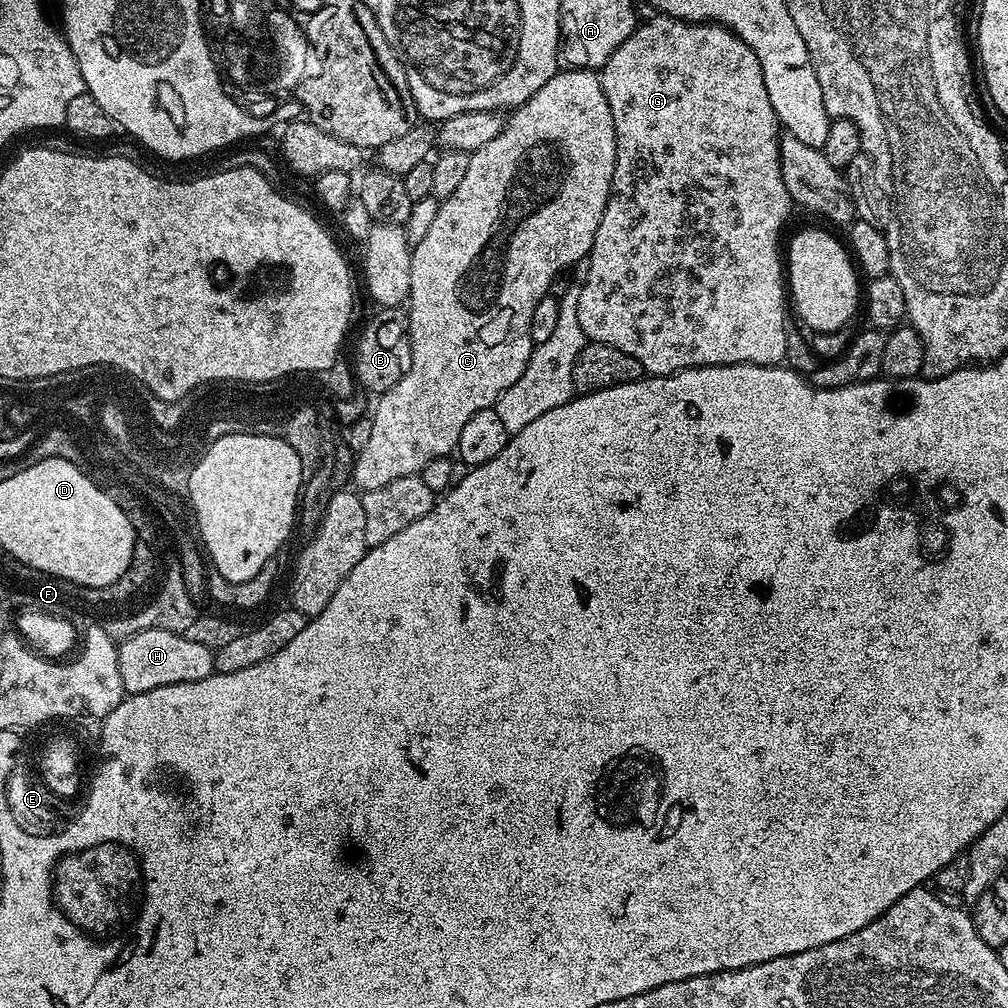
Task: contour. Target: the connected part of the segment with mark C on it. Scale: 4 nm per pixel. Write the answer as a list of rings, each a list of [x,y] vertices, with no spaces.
[[[568,68],[558,70],[538,94],[534,94],[524,104],[511,109],[510,115],[505,119],[504,129],[498,138],[486,142],[482,150],[471,153],[470,166],[466,170],[462,183],[454,194],[440,200],[440,209],[434,217],[430,230],[412,248],[412,261],[410,262],[410,294],[406,301],[408,314],[408,329],[410,330],[410,370],[390,390],[379,393],[380,400],[370,412],[372,425],[370,426],[370,439],[366,446],[355,453],[355,464],[351,479],[357,489],[369,492],[378,490],[378,486],[386,486],[386,482],[394,482],[394,478],[406,478],[420,474],[428,462],[443,456],[451,457],[456,451],[458,438],[462,438],[462,429],[478,410],[493,407],[496,400],[518,378],[522,378],[522,370],[526,370],[526,362],[530,362],[533,350],[530,322],[534,314],[534,306],[542,302],[542,298],[552,291],[552,280],[561,275],[571,264],[576,264],[587,257],[592,249],[594,234],[598,234],[598,222],[602,222],[602,214],[606,210],[608,195],[612,189],[612,179],[616,169],[616,135],[614,134],[614,118],[610,114],[610,106],[606,102],[606,94],[602,94],[602,82],[595,71],[586,68]]]

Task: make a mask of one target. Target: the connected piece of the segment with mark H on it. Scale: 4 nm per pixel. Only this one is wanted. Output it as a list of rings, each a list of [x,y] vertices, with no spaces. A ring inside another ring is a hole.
[[[148,631],[127,638],[116,650],[118,674],[122,674],[122,686],[128,696],[137,696],[150,690],[158,690],[171,684],[198,682],[213,675],[216,657],[213,649],[189,638],[177,639],[174,634]]]

